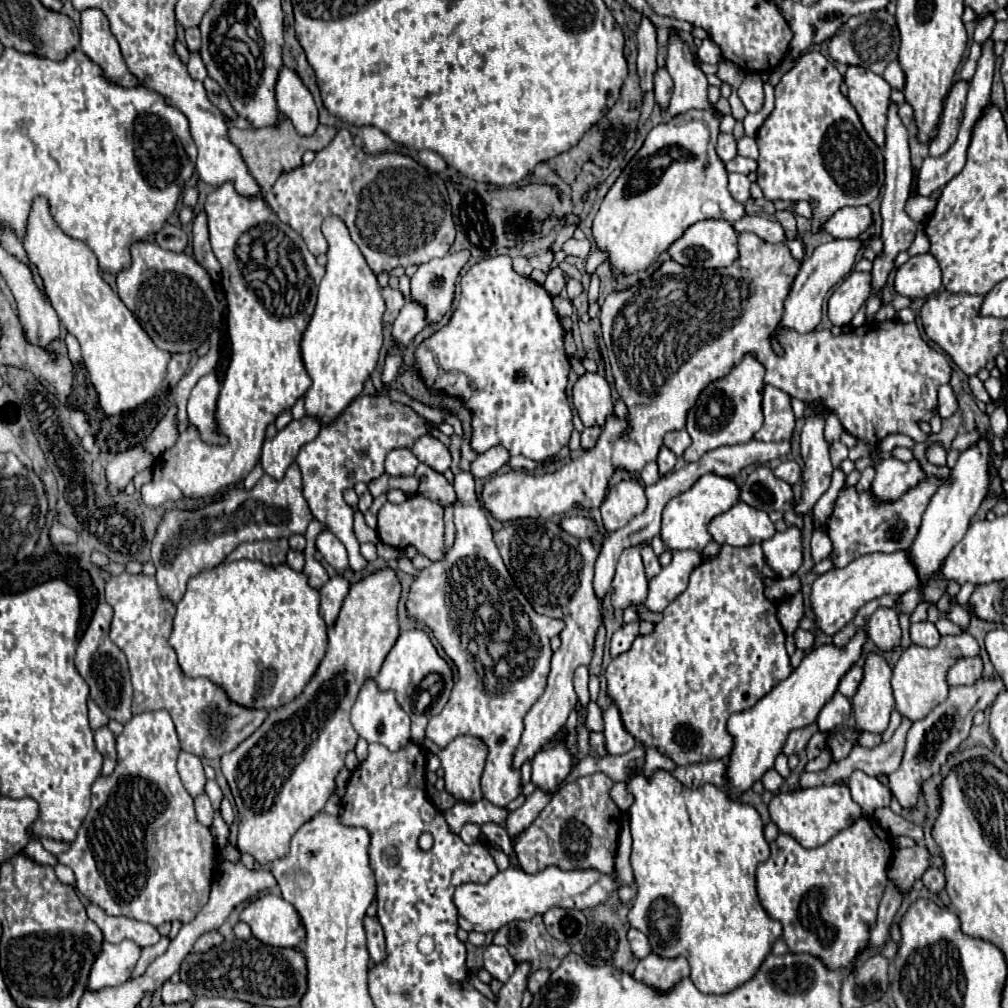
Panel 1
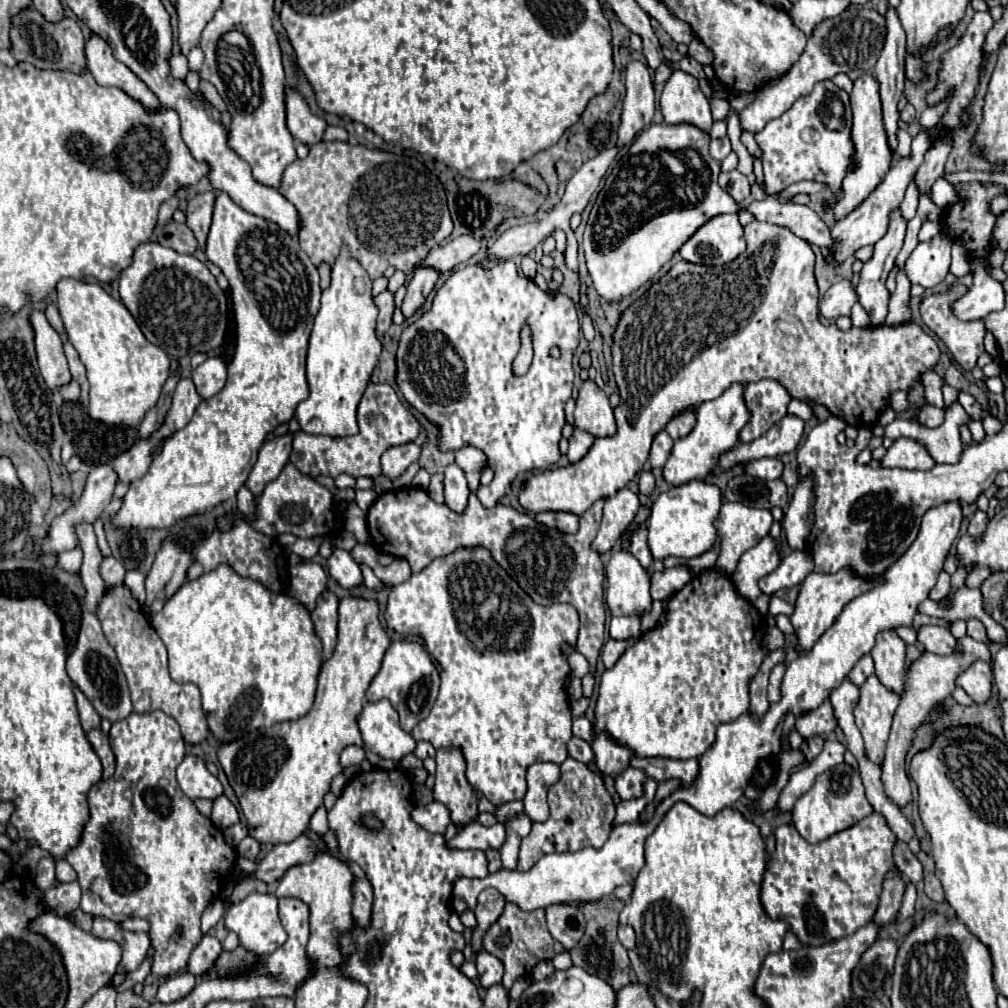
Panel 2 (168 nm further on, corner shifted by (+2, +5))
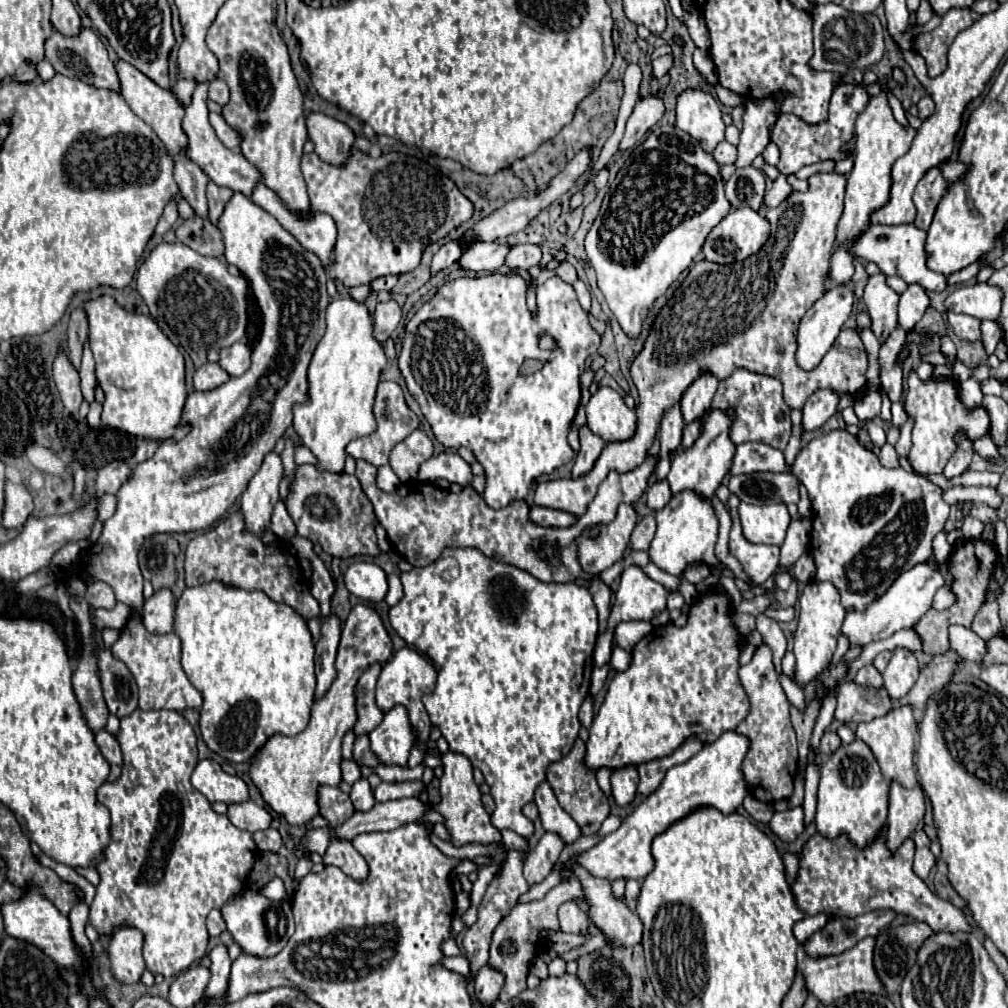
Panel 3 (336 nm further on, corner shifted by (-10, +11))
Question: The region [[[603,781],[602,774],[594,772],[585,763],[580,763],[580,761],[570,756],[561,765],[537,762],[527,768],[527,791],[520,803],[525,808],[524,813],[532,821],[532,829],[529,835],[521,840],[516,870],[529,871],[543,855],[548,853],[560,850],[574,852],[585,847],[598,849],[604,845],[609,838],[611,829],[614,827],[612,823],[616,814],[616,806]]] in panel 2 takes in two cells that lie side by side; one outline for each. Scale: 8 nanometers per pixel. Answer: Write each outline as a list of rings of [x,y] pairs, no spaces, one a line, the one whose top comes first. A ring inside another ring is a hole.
[[[570,756],[559,765],[559,770],[559,779],[549,787],[547,795],[550,815],[544,823],[532,824],[529,835],[521,840],[516,870],[529,871],[548,853],[560,850],[574,852],[585,847],[598,849],[607,841],[614,827],[612,823],[616,806],[603,784],[602,774],[594,772],[585,763],[580,763]]]
[[[537,762],[527,768],[527,791],[520,803],[532,824],[544,823],[549,817],[547,795],[549,787],[557,783],[559,776],[559,765],[555,763]]]

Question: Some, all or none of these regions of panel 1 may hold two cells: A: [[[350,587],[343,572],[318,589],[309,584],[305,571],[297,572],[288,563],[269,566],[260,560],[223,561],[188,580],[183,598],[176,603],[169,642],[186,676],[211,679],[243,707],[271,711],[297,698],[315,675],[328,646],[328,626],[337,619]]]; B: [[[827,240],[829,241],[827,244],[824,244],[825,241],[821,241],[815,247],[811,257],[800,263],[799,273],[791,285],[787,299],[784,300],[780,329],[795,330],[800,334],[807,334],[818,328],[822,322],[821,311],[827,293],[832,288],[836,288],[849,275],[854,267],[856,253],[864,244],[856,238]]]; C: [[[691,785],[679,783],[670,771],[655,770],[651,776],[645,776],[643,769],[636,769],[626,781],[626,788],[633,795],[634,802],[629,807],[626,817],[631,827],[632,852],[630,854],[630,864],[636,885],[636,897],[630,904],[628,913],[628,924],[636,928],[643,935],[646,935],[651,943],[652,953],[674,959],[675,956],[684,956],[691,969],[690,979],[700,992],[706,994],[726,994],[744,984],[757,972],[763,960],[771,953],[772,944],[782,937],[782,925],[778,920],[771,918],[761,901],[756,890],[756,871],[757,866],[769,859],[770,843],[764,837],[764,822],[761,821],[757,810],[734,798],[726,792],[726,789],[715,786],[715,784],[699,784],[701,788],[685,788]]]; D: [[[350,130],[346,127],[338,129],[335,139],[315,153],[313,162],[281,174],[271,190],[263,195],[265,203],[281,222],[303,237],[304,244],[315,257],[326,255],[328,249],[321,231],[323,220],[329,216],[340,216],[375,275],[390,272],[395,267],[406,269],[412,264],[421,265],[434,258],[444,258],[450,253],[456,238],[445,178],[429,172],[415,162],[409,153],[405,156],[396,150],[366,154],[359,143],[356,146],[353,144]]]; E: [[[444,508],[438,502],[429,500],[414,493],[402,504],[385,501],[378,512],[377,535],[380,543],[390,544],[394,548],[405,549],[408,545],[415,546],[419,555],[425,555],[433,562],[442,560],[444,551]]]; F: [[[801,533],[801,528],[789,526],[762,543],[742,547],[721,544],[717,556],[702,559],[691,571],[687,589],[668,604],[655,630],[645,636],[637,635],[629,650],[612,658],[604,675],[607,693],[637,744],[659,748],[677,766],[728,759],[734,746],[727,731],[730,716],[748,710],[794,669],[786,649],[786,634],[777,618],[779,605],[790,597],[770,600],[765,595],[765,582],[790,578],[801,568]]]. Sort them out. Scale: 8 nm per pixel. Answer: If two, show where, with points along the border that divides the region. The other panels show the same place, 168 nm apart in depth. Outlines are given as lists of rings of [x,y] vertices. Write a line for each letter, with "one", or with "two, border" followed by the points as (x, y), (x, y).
A: two, border (319, 589), (319, 612), (322, 619), (328, 625)
B: one
C: one
D: one
E: one
F: two, border (761, 543), (766, 563), (779, 578)

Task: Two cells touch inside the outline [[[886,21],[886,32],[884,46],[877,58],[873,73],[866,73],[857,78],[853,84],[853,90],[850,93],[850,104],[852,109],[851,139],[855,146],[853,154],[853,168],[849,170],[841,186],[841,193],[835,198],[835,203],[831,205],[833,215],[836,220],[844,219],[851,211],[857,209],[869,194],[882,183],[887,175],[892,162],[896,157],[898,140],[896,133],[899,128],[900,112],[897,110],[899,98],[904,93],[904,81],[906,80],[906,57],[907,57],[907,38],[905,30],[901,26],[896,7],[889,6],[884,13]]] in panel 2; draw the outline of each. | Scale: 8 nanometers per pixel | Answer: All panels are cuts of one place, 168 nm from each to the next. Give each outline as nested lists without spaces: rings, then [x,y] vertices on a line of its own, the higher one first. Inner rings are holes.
[[[889,6],[884,13],[886,21],[886,32],[884,39],[884,46],[877,58],[873,76],[877,83],[879,83],[879,93],[882,102],[882,114],[884,119],[885,132],[888,138],[889,146],[891,146],[892,153],[896,155],[898,140],[896,133],[899,128],[900,112],[897,110],[897,103],[899,98],[904,93],[904,81],[906,80],[906,57],[907,57],[907,38],[905,30],[901,26],[896,7]]]
[[[866,73],[854,81],[853,90],[850,93],[850,104],[852,109],[851,139],[855,146],[855,154],[853,154],[853,168],[843,179],[841,193],[831,205],[836,220],[844,219],[869,197],[869,194],[882,183],[896,157],[892,153],[885,132],[879,83],[875,80],[873,73]]]

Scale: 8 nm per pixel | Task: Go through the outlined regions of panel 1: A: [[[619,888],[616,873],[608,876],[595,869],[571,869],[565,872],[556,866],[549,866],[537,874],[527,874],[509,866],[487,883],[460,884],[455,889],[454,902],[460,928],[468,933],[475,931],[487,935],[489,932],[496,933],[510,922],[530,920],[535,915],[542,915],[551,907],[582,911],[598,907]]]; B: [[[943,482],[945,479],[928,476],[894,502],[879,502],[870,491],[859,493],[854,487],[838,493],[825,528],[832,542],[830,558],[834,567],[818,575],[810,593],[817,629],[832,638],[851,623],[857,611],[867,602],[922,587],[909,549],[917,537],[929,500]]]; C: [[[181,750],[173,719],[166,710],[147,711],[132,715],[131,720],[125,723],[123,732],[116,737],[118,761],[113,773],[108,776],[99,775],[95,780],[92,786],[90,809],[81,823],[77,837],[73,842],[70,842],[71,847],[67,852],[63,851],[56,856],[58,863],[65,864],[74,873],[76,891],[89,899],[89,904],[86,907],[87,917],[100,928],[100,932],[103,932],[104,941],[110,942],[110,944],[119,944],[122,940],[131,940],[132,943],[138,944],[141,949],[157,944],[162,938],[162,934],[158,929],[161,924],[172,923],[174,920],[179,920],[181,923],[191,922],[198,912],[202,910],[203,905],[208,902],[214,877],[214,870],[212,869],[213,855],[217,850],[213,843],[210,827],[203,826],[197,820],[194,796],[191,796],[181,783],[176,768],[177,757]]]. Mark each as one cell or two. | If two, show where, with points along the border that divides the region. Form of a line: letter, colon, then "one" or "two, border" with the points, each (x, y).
A: one
B: two, border (908, 549), (859, 555), (845, 566), (834, 567)
C: two, border (89, 902), (96, 903), (108, 914), (126, 915), (134, 919), (146, 921), (157, 927)

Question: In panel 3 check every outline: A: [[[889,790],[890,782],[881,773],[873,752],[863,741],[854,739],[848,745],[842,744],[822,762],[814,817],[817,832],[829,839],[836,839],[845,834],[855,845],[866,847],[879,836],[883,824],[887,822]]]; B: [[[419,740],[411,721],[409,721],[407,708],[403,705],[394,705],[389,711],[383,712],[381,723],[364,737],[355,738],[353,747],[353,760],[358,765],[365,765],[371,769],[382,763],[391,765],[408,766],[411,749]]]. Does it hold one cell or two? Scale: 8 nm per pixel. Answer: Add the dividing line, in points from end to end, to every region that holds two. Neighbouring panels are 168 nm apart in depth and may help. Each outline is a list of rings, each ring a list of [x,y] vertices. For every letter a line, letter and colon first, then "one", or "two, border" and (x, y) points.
A: one
B: two, border (368, 735), (367, 738), (372, 752), (382, 762)

